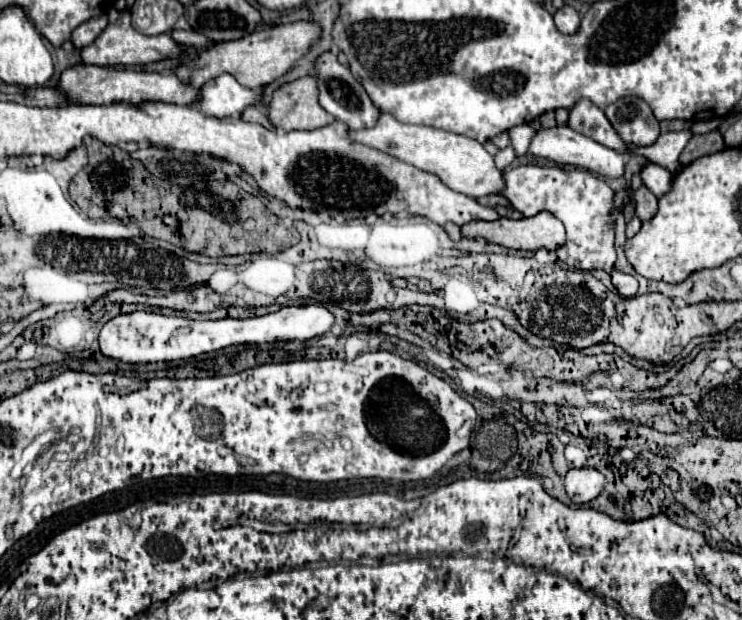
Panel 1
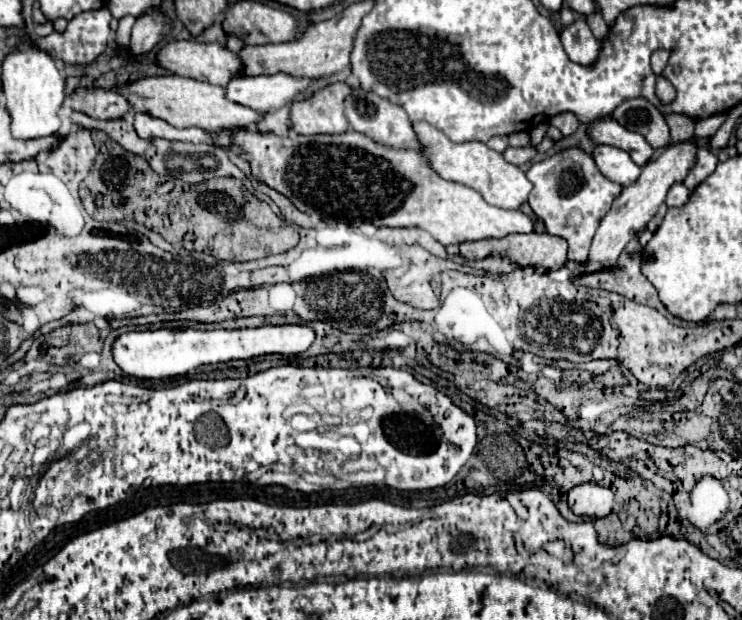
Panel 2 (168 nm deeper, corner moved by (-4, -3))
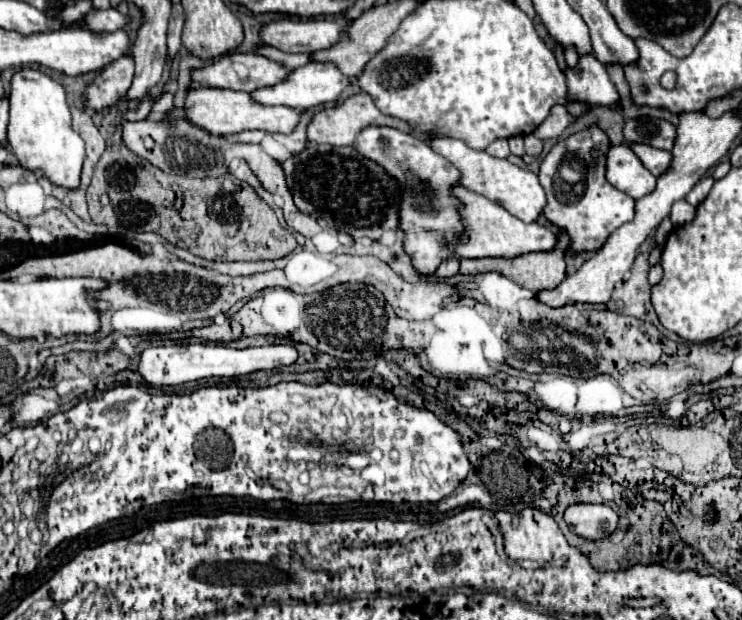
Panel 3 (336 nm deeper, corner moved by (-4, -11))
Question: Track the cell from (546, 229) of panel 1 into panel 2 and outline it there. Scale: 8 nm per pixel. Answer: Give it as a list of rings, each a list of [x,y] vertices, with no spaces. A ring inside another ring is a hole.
[[[528,233],[528,235],[506,235],[504,239],[480,239],[480,241],[472,241],[472,243],[460,243],[460,255],[466,259],[484,259],[490,253],[500,253],[502,257],[508,257],[510,261],[518,263],[520,267],[546,267],[546,269],[560,269],[566,265],[566,251],[568,251],[568,243],[564,243],[564,239],[560,239],[558,235],[550,235],[550,233]]]

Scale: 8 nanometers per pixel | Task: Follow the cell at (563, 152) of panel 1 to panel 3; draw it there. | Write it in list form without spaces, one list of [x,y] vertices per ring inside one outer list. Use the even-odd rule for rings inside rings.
[[[628,143],[610,149],[606,177],[616,189],[624,191],[632,199],[650,195],[656,189],[656,177],[640,163]]]

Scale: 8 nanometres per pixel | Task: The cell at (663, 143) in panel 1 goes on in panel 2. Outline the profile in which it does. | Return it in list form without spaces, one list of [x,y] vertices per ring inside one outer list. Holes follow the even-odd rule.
[[[714,115],[714,117],[708,117],[708,119],[700,119],[696,121],[696,129],[694,129],[694,137],[698,139],[706,139],[706,137],[714,137],[714,133],[718,131],[718,127],[724,123],[726,115]]]

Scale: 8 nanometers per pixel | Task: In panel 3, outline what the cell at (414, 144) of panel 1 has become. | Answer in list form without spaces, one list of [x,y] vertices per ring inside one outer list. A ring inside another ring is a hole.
[[[450,137],[432,139],[430,147],[462,171],[462,185],[466,189],[476,191],[476,193],[500,203],[506,211],[510,211],[514,217],[522,219],[524,223],[536,221],[540,217],[542,209],[546,207],[546,193],[544,193],[536,173],[532,173],[528,169],[520,169],[518,165],[512,165],[508,159],[490,157],[486,151],[472,149],[460,139],[450,139]]]

